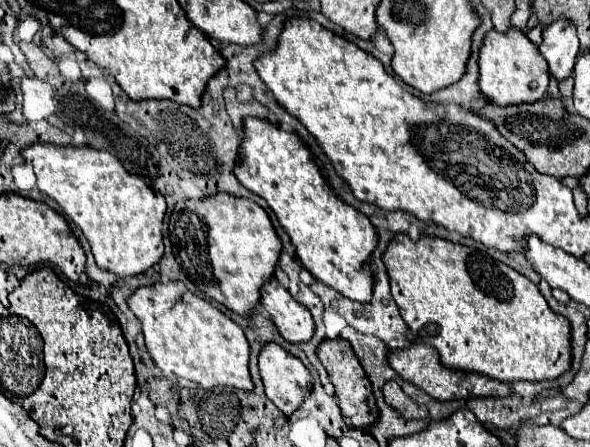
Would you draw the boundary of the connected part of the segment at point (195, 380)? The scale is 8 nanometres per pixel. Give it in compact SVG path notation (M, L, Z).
M157 281L139 287L131 293L127 305L141 321L145 345L153 363L171 383L187 389L209 389L215 385L245 391L253 389L247 367L249 343L243 329L209 301L191 293L183 281Z

